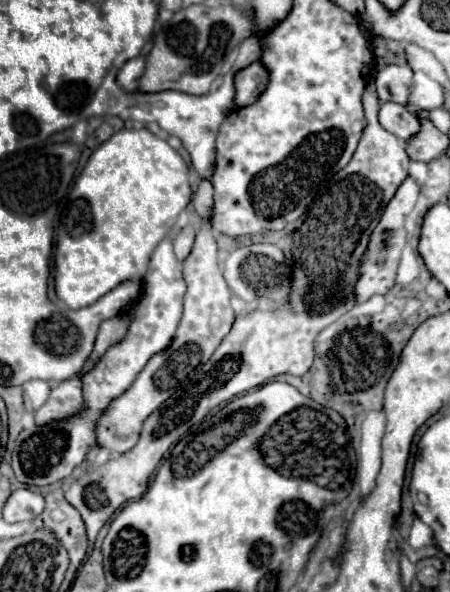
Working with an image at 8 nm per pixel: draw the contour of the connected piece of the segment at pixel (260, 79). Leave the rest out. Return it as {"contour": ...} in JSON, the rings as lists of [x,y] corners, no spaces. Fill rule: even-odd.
{"contour":[[[256,61],[256,65],[250,65],[248,69],[244,69],[244,73],[240,73],[240,77],[236,77],[236,105],[238,107],[252,105],[266,89],[266,85],[268,69],[264,67],[264,63]]]}

